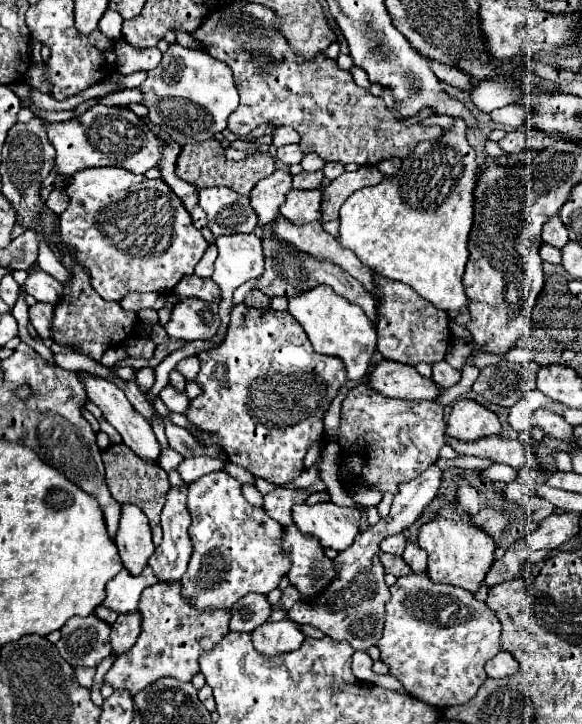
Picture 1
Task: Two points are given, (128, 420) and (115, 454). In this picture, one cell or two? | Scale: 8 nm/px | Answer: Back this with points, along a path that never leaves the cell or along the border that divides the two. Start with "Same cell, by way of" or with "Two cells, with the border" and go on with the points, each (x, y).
Two cells, with the border (122, 442), (125, 445), (127, 445), (127, 447), (130, 447), (142, 460), (158, 461)

